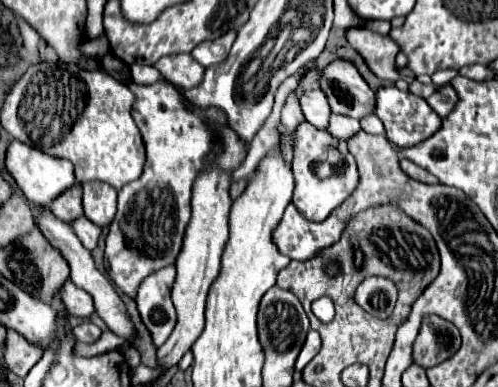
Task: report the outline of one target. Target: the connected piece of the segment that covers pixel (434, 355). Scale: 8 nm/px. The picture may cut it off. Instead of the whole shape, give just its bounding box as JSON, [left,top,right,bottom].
[413,315,461,369]

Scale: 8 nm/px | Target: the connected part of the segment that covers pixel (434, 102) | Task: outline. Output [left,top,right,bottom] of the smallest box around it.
[413,83,459,119]

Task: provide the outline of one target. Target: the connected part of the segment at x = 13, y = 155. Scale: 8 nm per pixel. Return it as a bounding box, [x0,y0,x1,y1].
[5,141,81,205]

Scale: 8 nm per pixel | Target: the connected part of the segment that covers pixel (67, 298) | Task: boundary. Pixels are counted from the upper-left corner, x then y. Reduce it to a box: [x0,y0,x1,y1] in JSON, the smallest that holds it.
[59,281,95,317]

